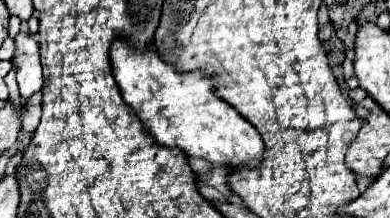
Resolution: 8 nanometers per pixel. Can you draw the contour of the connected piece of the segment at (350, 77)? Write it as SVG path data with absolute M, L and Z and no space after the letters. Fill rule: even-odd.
M346 59L342 67L344 67L344 81L346 81L346 85L348 85L350 89L358 87L358 79L356 79L356 73L354 73L354 63L352 63L352 59Z

